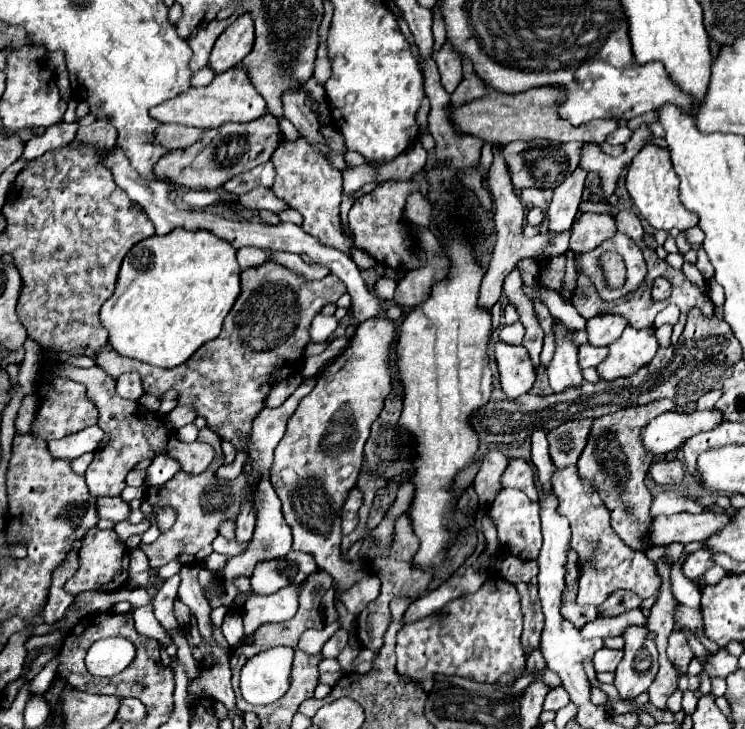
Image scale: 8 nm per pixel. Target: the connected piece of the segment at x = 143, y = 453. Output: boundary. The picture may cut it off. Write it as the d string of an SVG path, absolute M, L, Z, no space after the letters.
M64 366L64 376L72 376L72 380L78 380L86 386L90 400L94 400L94 404L100 410L100 420L98 426L104 430L104 440L98 446L92 464L86 470L86 482L90 488L92 496L118 496L122 492L124 478L126 474L132 470L134 464L138 464L140 460L148 458L156 458L158 454L168 454L174 460L180 462L182 470L188 474L200 474L204 472L212 460L216 458L214 448L210 444L182 444L178 442L178 438L174 436L174 430L168 430L162 426L160 418L156 418L156 412L150 412L146 408L142 408L138 402L134 400L124 400L120 396L116 396L116 380L112 376L108 376L106 372L102 372L102 368L74 368L74 366Z

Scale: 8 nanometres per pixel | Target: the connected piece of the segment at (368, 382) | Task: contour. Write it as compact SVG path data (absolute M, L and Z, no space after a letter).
M386 318L362 322L348 348L318 374L314 390L300 400L274 452L270 478L282 500L284 518L292 528L292 548L312 554L318 568L334 578L336 602L340 602L340 596L366 574L362 564L346 562L340 556L340 508L346 492L356 484L370 428L392 390L388 358L394 336L396 328Z

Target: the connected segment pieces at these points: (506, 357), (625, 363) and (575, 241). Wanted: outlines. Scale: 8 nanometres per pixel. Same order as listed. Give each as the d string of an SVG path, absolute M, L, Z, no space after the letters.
M498 342L494 346L494 356L500 370L500 384L508 398L518 398L532 390L536 382L536 372L524 346Z
M626 326L622 336L608 348L610 354L602 364L598 364L598 374L602 380L616 380L632 376L642 366L650 364L658 352L658 340L654 336L654 328L636 330Z
M582 214L576 218L572 226L572 238L570 238L570 250L572 252L586 252L594 250L600 242L612 238L616 234L616 220L612 214Z

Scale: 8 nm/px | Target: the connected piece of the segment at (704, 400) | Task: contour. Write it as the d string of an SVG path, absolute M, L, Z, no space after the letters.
M710 390L710 392L706 392L706 394L696 402L696 410L712 408L720 396L722 396L722 390Z

